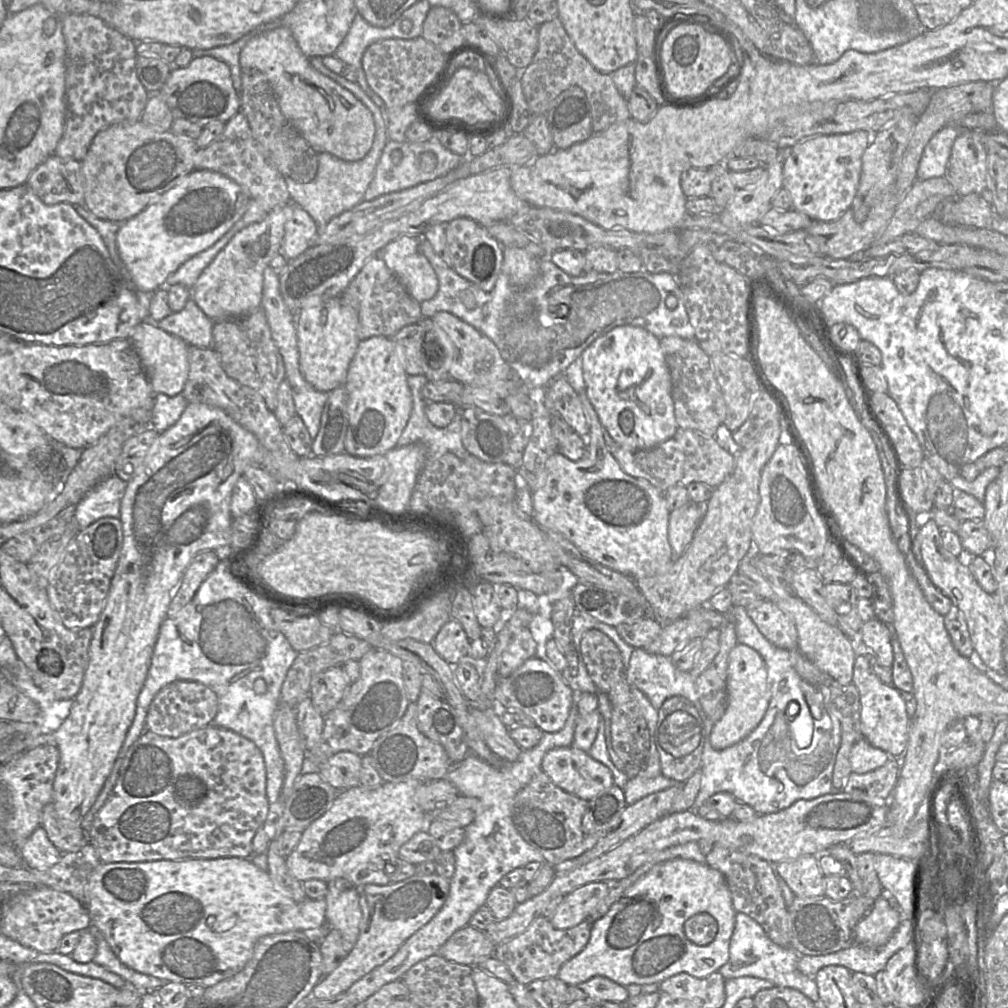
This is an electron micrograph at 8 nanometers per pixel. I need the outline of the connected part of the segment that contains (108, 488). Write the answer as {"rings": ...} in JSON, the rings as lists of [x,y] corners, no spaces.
{"rings":[[[112,475],[91,489],[75,507],[79,530],[102,518],[119,518],[126,484],[126,481]]]}

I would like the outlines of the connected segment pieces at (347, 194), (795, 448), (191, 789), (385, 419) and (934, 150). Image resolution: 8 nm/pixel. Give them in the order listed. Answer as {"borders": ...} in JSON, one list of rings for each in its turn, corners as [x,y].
{"borders":[[[[320,57],[310,58],[310,62],[316,70],[331,77],[361,100],[372,112],[376,126],[373,145],[367,155],[362,159],[345,161],[327,152],[318,153],[318,170],[312,181],[307,183],[298,183],[285,177],[290,194],[290,202],[302,207],[310,214],[319,227],[324,227],[332,218],[353,208],[365,200],[364,196],[374,178],[378,161],[384,147],[389,141],[387,135],[388,112],[385,107],[377,106],[356,81],[347,78],[348,74],[346,73],[346,68],[336,74],[323,65]]],[[[786,437],[786,444],[779,444],[771,458],[765,464],[759,484],[760,502],[753,518],[752,536],[760,554],[776,555],[782,550],[795,550],[807,561],[819,559],[829,539],[829,533],[814,501],[798,441]]],[[[212,723],[176,738],[164,737],[145,730],[129,747],[121,764],[117,781],[103,807],[87,832],[88,843],[97,853],[101,863],[141,862],[150,860],[189,858],[216,859],[225,857],[250,858],[252,840],[265,823],[270,804],[266,796],[267,773],[261,750],[248,738]]],[[[372,336],[360,340],[341,384],[348,396],[345,452],[358,457],[371,457],[397,447],[413,405],[407,379],[408,375],[390,338]]],[[[947,125],[938,130],[924,148],[917,169],[917,180],[944,177],[959,128]]]]}

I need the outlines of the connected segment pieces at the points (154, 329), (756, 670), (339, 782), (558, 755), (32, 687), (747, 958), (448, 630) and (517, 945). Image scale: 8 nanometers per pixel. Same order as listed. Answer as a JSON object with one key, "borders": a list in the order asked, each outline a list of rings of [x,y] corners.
{"borders":[[[[146,320],[137,325],[129,336],[141,364],[149,378],[154,393],[175,396],[182,392],[189,373],[189,345],[156,325],[158,321]]],[[[737,643],[729,652],[727,703],[723,716],[714,723],[709,735],[713,748],[723,750],[747,737],[763,719],[772,698],[772,679],[761,655],[753,648]]],[[[348,751],[338,752],[320,766],[323,780],[339,791],[360,785],[362,756]]],[[[572,745],[549,750],[541,770],[556,786],[584,801],[613,785],[610,768]]],[[[17,678],[15,685],[38,704],[41,713],[35,722],[39,724],[43,733],[57,730],[68,717],[72,700],[56,699],[52,694],[39,688],[31,679]]],[[[736,914],[729,955],[727,966],[731,966],[731,971],[739,971],[741,974],[738,975],[765,979],[771,981],[774,986],[795,988],[818,1002],[818,987],[814,976],[804,975],[798,969],[798,960],[801,956],[793,947],[786,948],[774,943],[761,925],[746,914]]],[[[450,619],[442,626],[432,641],[435,651],[451,665],[460,661],[468,661],[470,640],[462,625],[454,619]]],[[[541,916],[534,919],[523,933],[496,946],[493,955],[507,966],[521,984],[528,985],[533,981],[557,976],[561,966],[587,945],[592,923],[585,920],[572,928],[556,929],[550,924],[550,919]]]]}

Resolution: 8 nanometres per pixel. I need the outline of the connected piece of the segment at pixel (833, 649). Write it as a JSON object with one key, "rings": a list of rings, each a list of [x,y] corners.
{"rings":[[[740,562],[738,571],[732,576],[731,581],[742,582],[754,587],[761,598],[773,602],[786,615],[789,615],[790,618],[796,617],[796,620],[793,621],[798,633],[798,650],[821,671],[829,674],[838,683],[842,685],[851,683],[854,663],[857,656],[851,639],[838,626],[824,622],[819,615],[796,596],[792,590],[786,590],[783,587],[774,585],[760,574],[754,566],[744,567]]]}

